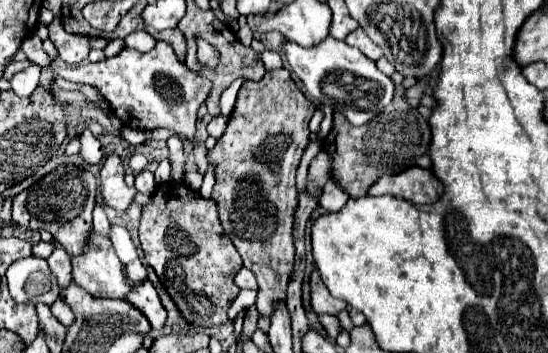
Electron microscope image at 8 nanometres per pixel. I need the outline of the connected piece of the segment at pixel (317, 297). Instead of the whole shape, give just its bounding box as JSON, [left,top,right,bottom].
[310,269,346,315]

